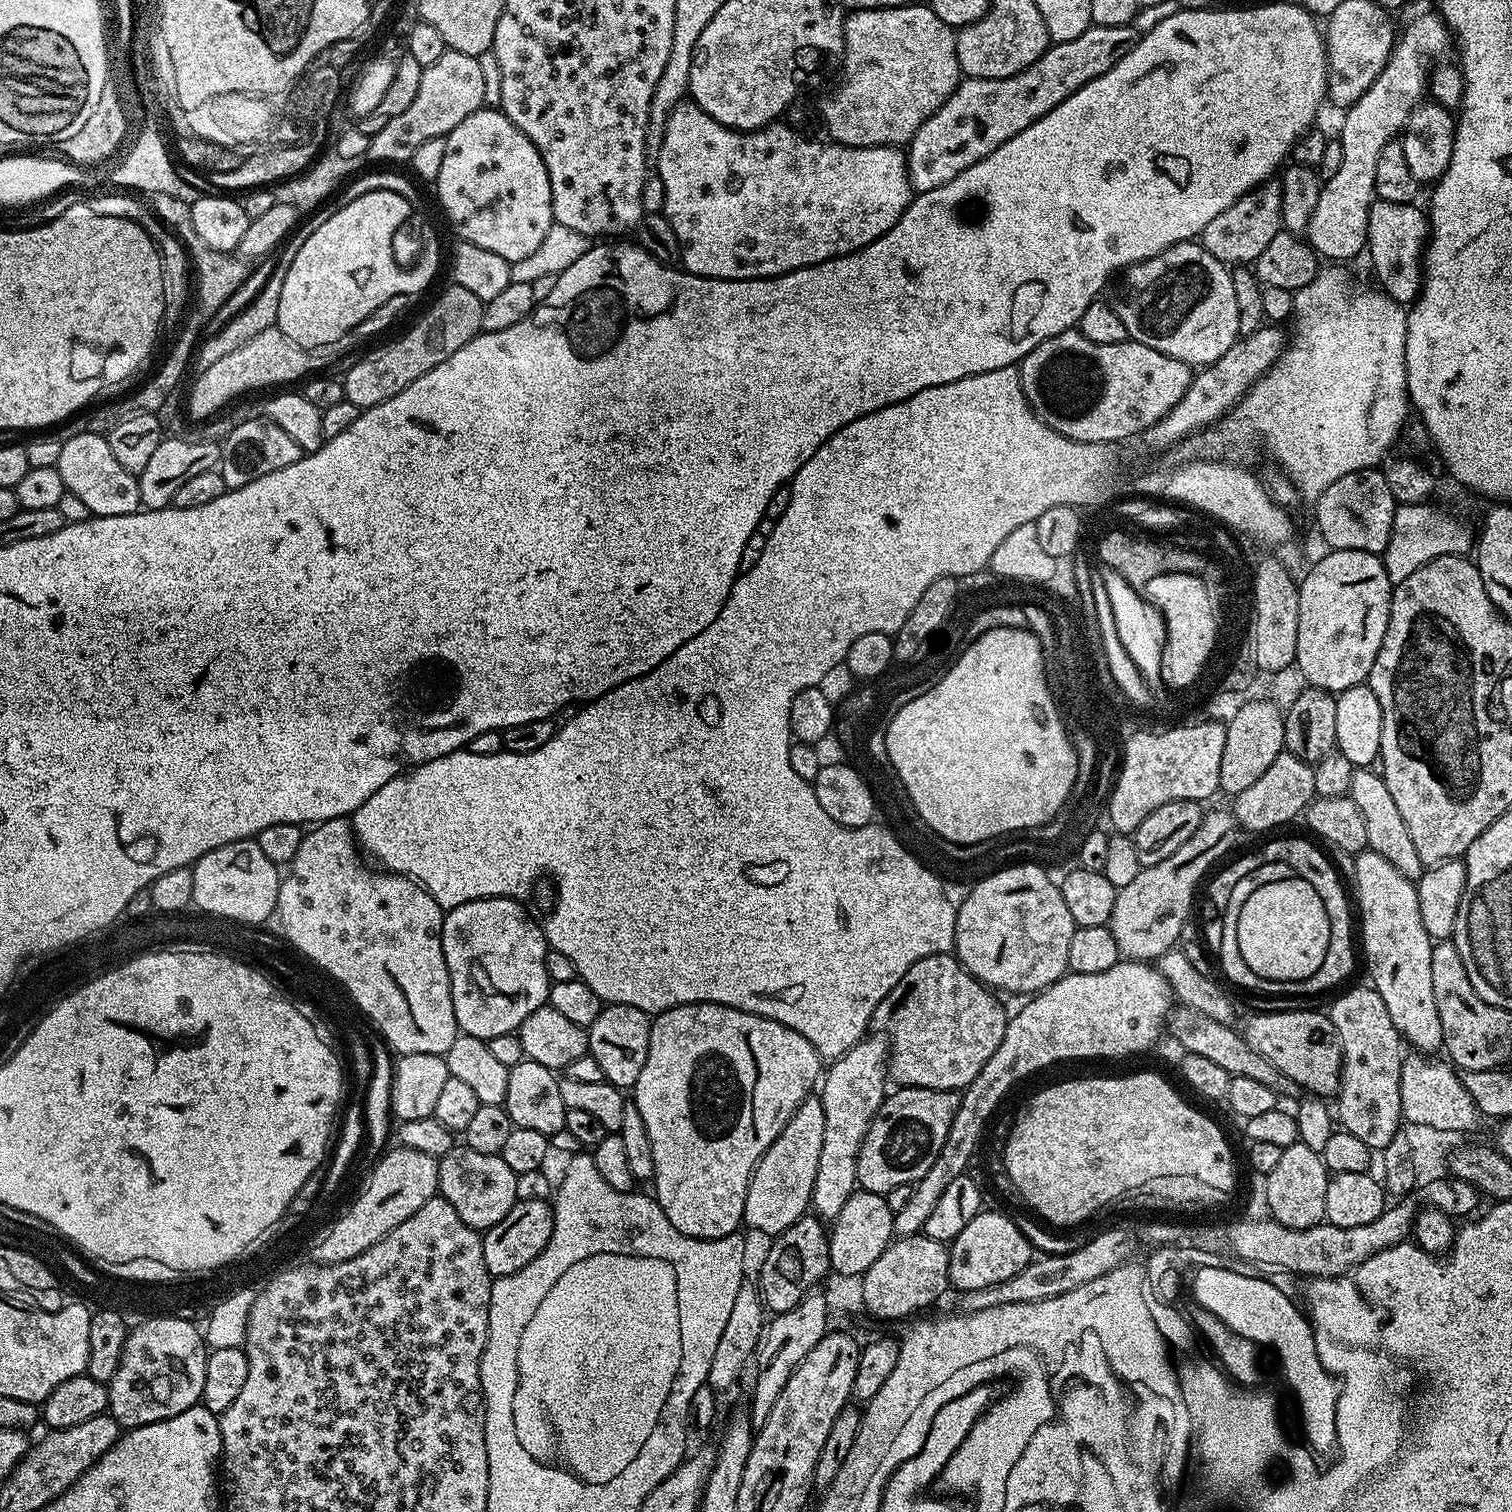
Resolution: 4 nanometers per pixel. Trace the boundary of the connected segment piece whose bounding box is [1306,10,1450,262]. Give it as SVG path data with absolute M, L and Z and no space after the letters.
M1429 10L1421 16L1416 16L1399 33L1398 39L1389 54L1385 69L1357 102L1352 104L1343 113L1344 121L1340 124L1340 144L1344 149L1340 152L1340 165L1332 177L1323 181L1318 206L1314 206L1314 214L1310 216L1306 239L1312 245L1313 252L1317 257L1326 259L1328 262L1348 262L1356 255L1365 251L1368 243L1368 215L1370 206L1376 199L1374 190L1374 173L1378 167L1378 154L1382 154L1382 148L1397 139L1403 133L1404 127L1412 111L1425 99L1429 75L1437 62L1443 61L1449 48L1450 33L1444 21L1435 11Z

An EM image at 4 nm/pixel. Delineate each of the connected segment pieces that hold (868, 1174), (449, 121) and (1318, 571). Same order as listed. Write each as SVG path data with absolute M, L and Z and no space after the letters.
M905 1088L895 1089L897 1092L885 1095L884 1105L870 1122L864 1135L864 1141L858 1154L856 1167L856 1182L863 1191L887 1194L894 1190L894 1186L903 1184L915 1185L917 1180L934 1166L934 1158L938 1158L938 1150L942 1150L942 1142L946 1142L946 1134L950 1134L950 1122L954 1122L954 1114L960 1105L961 1093L943 1092L933 1088Z
M446 50L438 62L425 64L422 82L418 85L418 94L410 110L398 114L396 118L396 156L408 160L414 149L422 146L422 142L439 136L447 137L448 132L462 122L462 118L485 107L485 94L482 66L477 57Z
M1328 550L1320 561L1313 563L1307 569L1298 587L1298 650L1296 651L1295 667L1300 668L1302 675L1308 679L1307 683L1314 688L1323 691L1339 694L1345 692L1350 686L1358 686L1365 683L1374 666L1374 658L1378 658L1378 650L1382 646L1382 638L1386 638L1386 626L1390 618L1390 606L1392 605L1392 589L1394 587L1392 579L1386 574L1386 566L1383 559L1377 553L1363 552L1362 550Z

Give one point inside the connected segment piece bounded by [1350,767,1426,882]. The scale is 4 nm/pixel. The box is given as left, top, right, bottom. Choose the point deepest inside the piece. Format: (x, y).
(1386, 831)

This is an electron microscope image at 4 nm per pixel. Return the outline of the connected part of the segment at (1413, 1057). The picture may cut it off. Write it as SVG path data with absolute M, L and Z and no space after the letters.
M1421 1053L1405 1055L1402 1066L1402 1118L1407 1123L1421 1124L1438 1130L1454 1130L1471 1133L1482 1117L1459 1073L1445 1061L1438 1061Z

